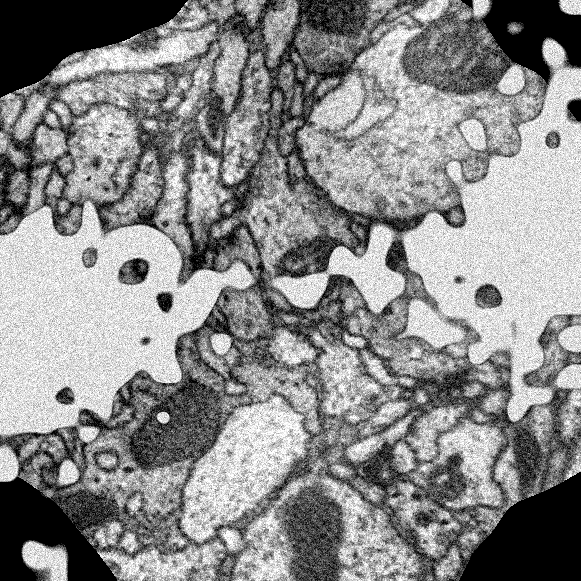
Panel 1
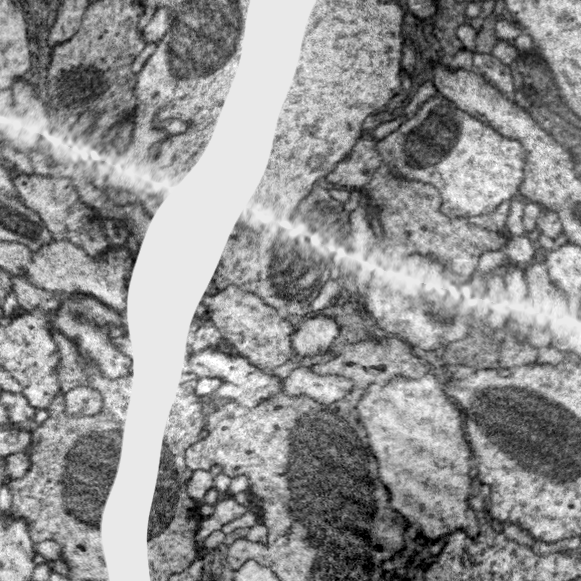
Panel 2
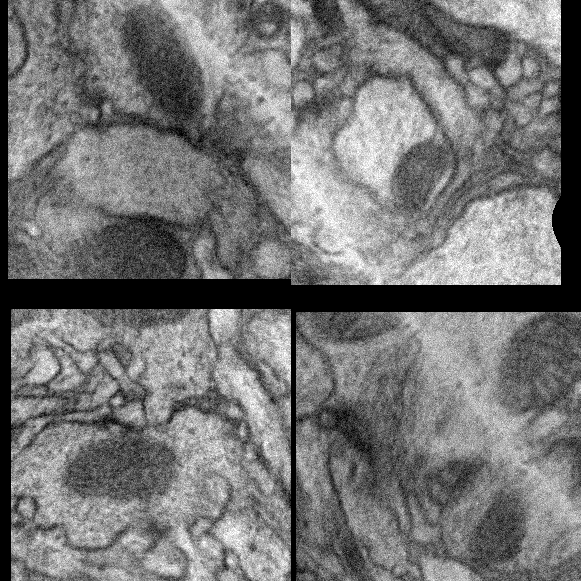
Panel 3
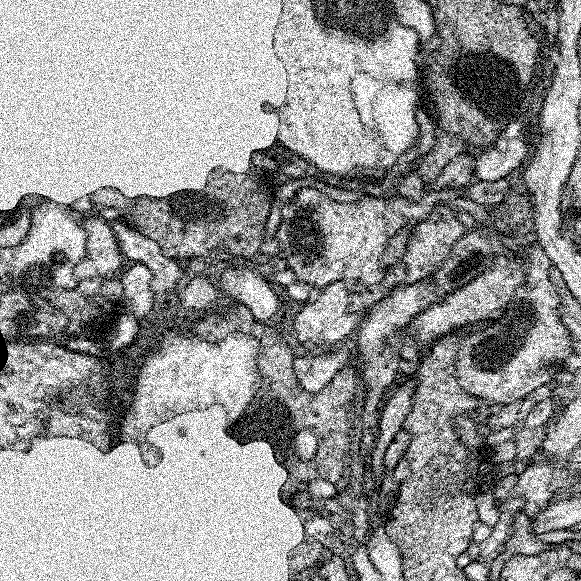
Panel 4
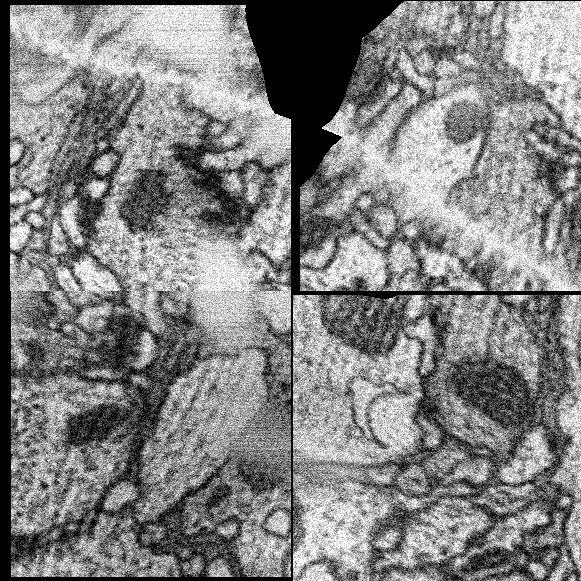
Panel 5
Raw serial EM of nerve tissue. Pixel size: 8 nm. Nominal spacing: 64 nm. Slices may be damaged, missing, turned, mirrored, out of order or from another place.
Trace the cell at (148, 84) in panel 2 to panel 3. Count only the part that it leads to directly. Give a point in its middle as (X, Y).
(518, 276)

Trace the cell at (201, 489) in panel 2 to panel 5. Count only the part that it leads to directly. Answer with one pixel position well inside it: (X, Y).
(95, 188)

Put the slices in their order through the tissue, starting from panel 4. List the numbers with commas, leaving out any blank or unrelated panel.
4, 5, 1, 3, 2

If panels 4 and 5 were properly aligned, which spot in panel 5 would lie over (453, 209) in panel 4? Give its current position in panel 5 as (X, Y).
(466, 506)

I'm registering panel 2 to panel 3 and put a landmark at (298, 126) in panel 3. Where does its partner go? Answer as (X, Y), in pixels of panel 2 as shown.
(490, 249)

